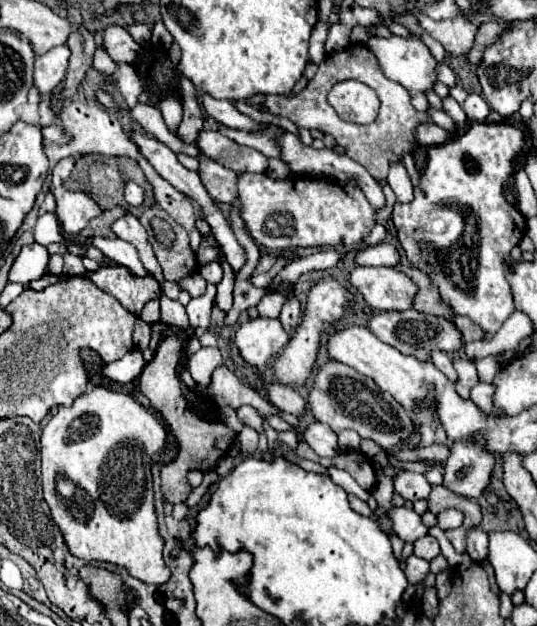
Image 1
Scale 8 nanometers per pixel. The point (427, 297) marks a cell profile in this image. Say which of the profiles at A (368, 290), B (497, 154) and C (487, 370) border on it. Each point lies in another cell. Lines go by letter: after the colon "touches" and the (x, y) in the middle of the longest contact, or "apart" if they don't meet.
A: touches (410, 280)
B: touches (435, 289)
C: apart

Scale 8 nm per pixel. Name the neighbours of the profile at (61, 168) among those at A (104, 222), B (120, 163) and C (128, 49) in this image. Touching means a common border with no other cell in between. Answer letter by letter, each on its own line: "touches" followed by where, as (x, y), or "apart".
A: touches (89, 222)
B: touches (80, 190)
C: apart

